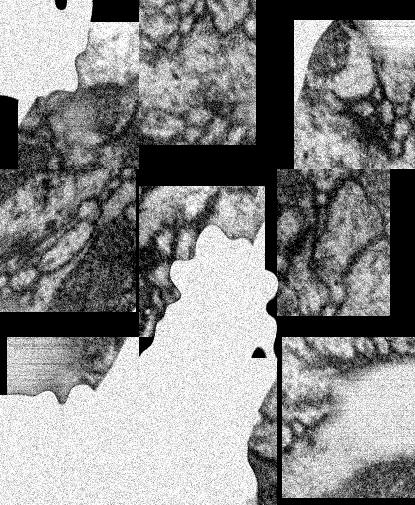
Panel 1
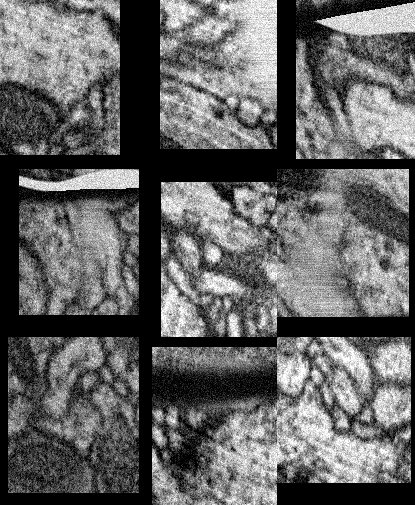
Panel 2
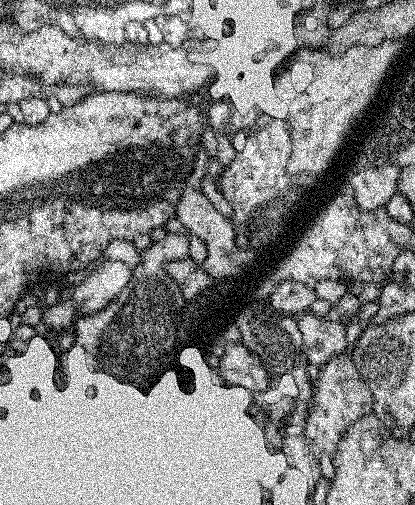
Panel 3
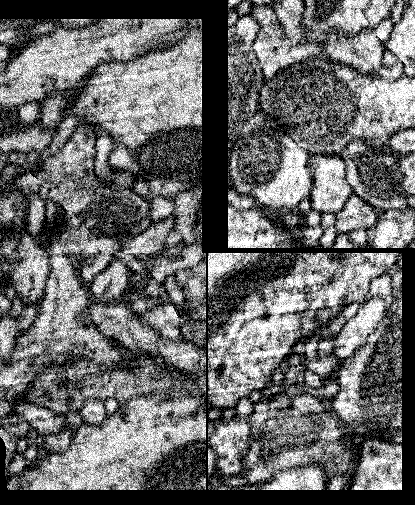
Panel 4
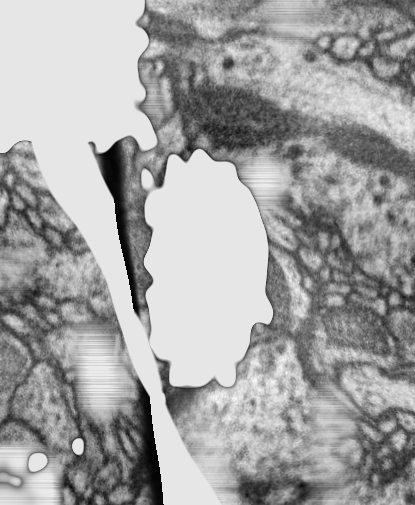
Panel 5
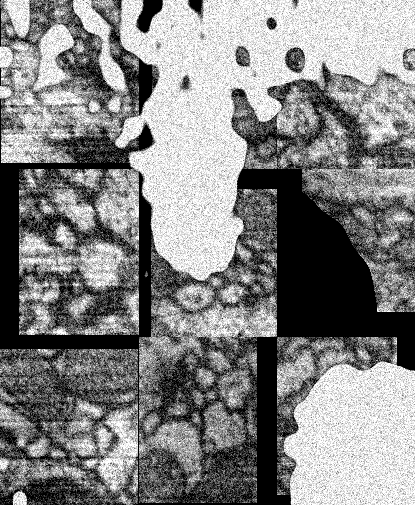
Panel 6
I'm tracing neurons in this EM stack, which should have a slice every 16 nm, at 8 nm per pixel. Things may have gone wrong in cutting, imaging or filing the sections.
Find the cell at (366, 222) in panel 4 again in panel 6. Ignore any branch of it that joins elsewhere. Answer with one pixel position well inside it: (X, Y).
(235, 385)

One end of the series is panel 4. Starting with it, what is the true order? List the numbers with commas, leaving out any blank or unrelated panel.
4, 2, 5, 1, 3, 6

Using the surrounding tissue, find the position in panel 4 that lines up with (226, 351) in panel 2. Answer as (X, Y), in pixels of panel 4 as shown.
(271, 115)

